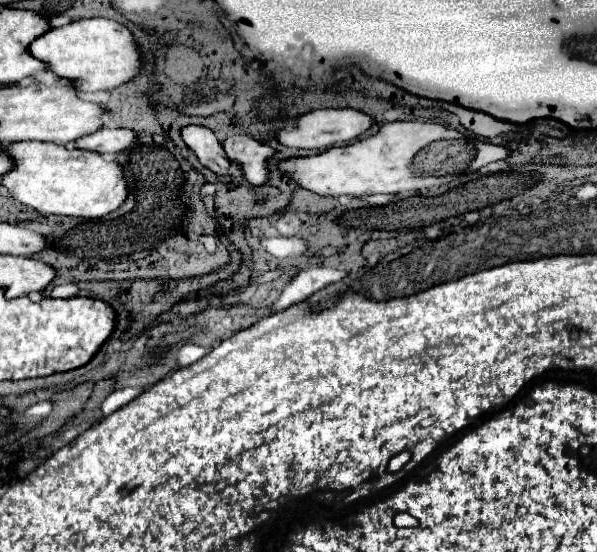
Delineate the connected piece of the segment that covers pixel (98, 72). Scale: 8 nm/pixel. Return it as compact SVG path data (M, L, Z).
M85 18L51 28L29 44L29 52L37 60L45 62L55 76L69 80L77 90L83 92L111 90L129 82L143 68L141 52L131 32L123 24L107 18Z

